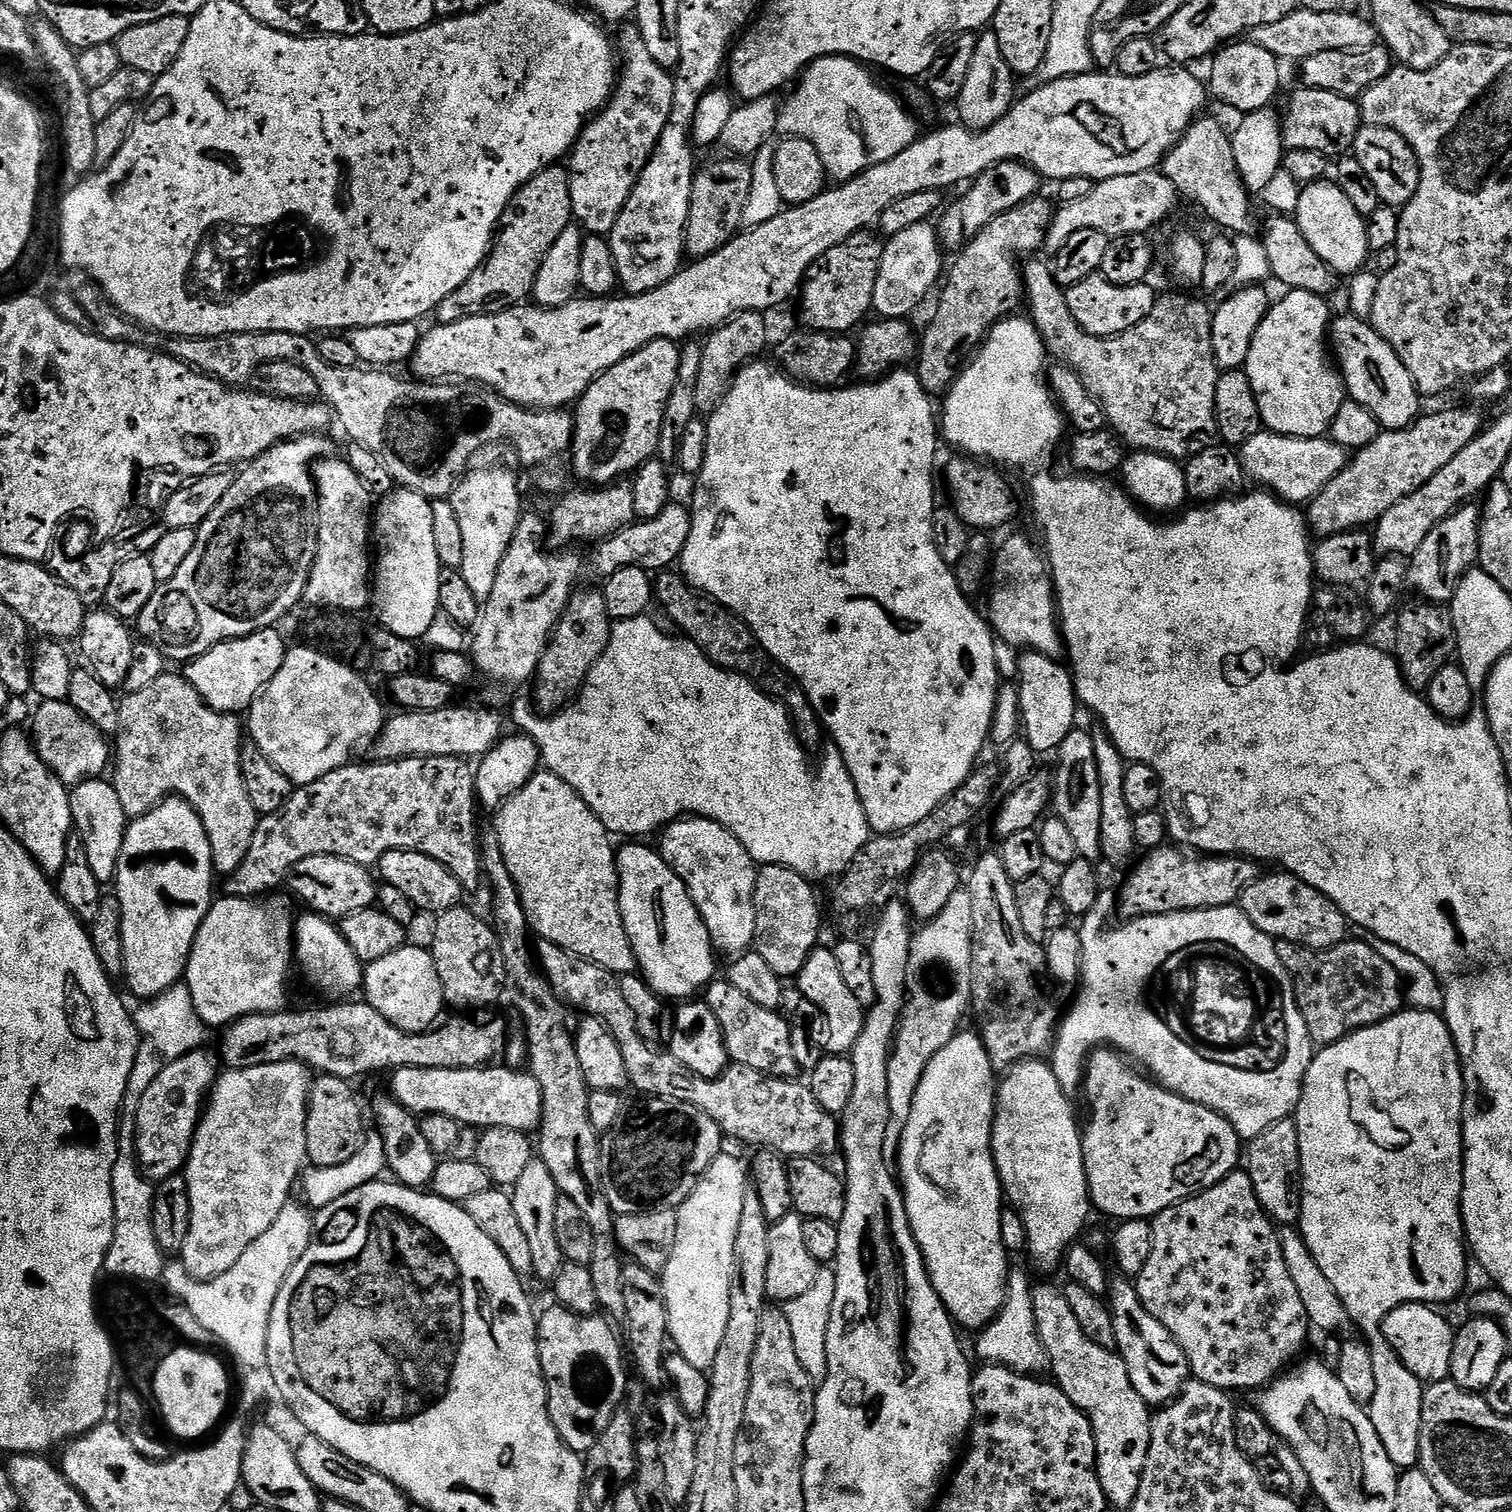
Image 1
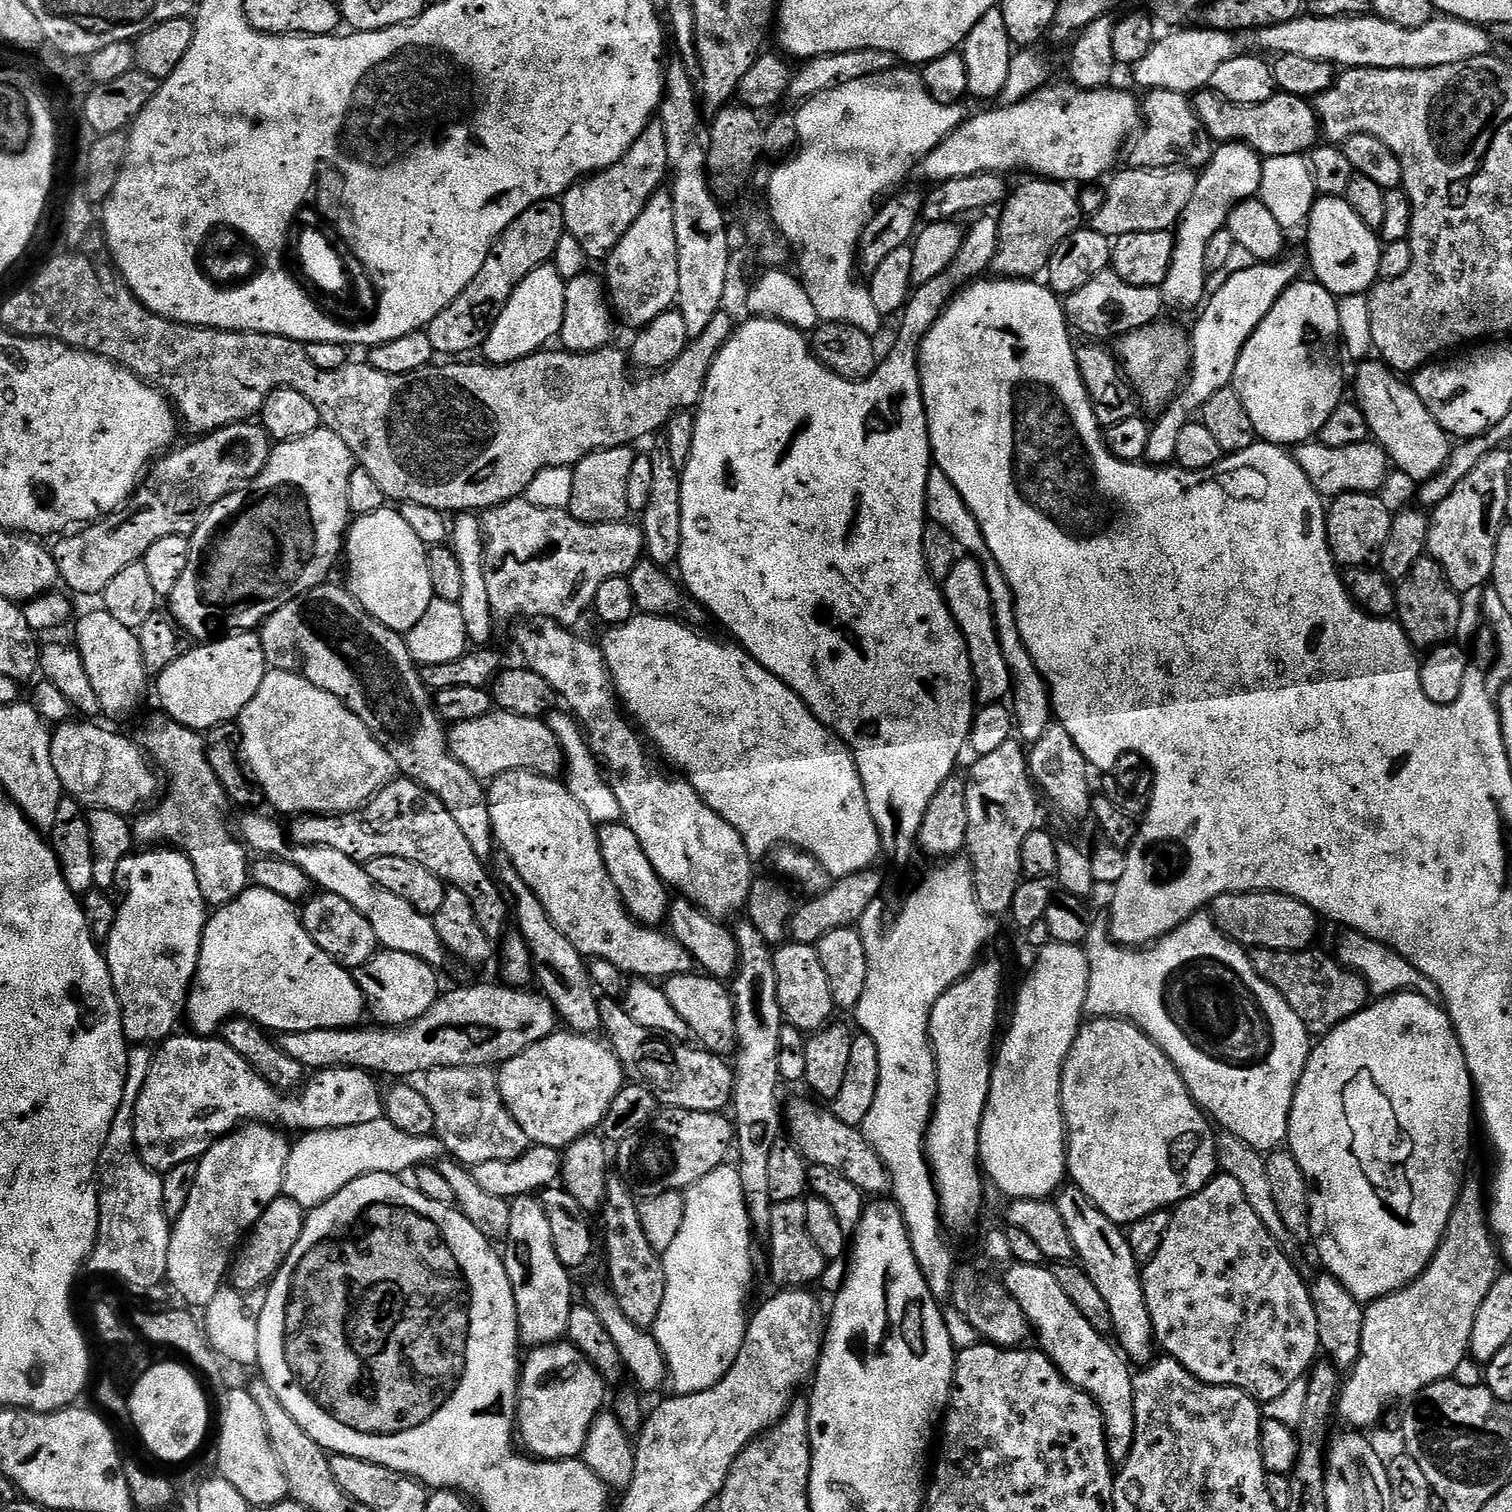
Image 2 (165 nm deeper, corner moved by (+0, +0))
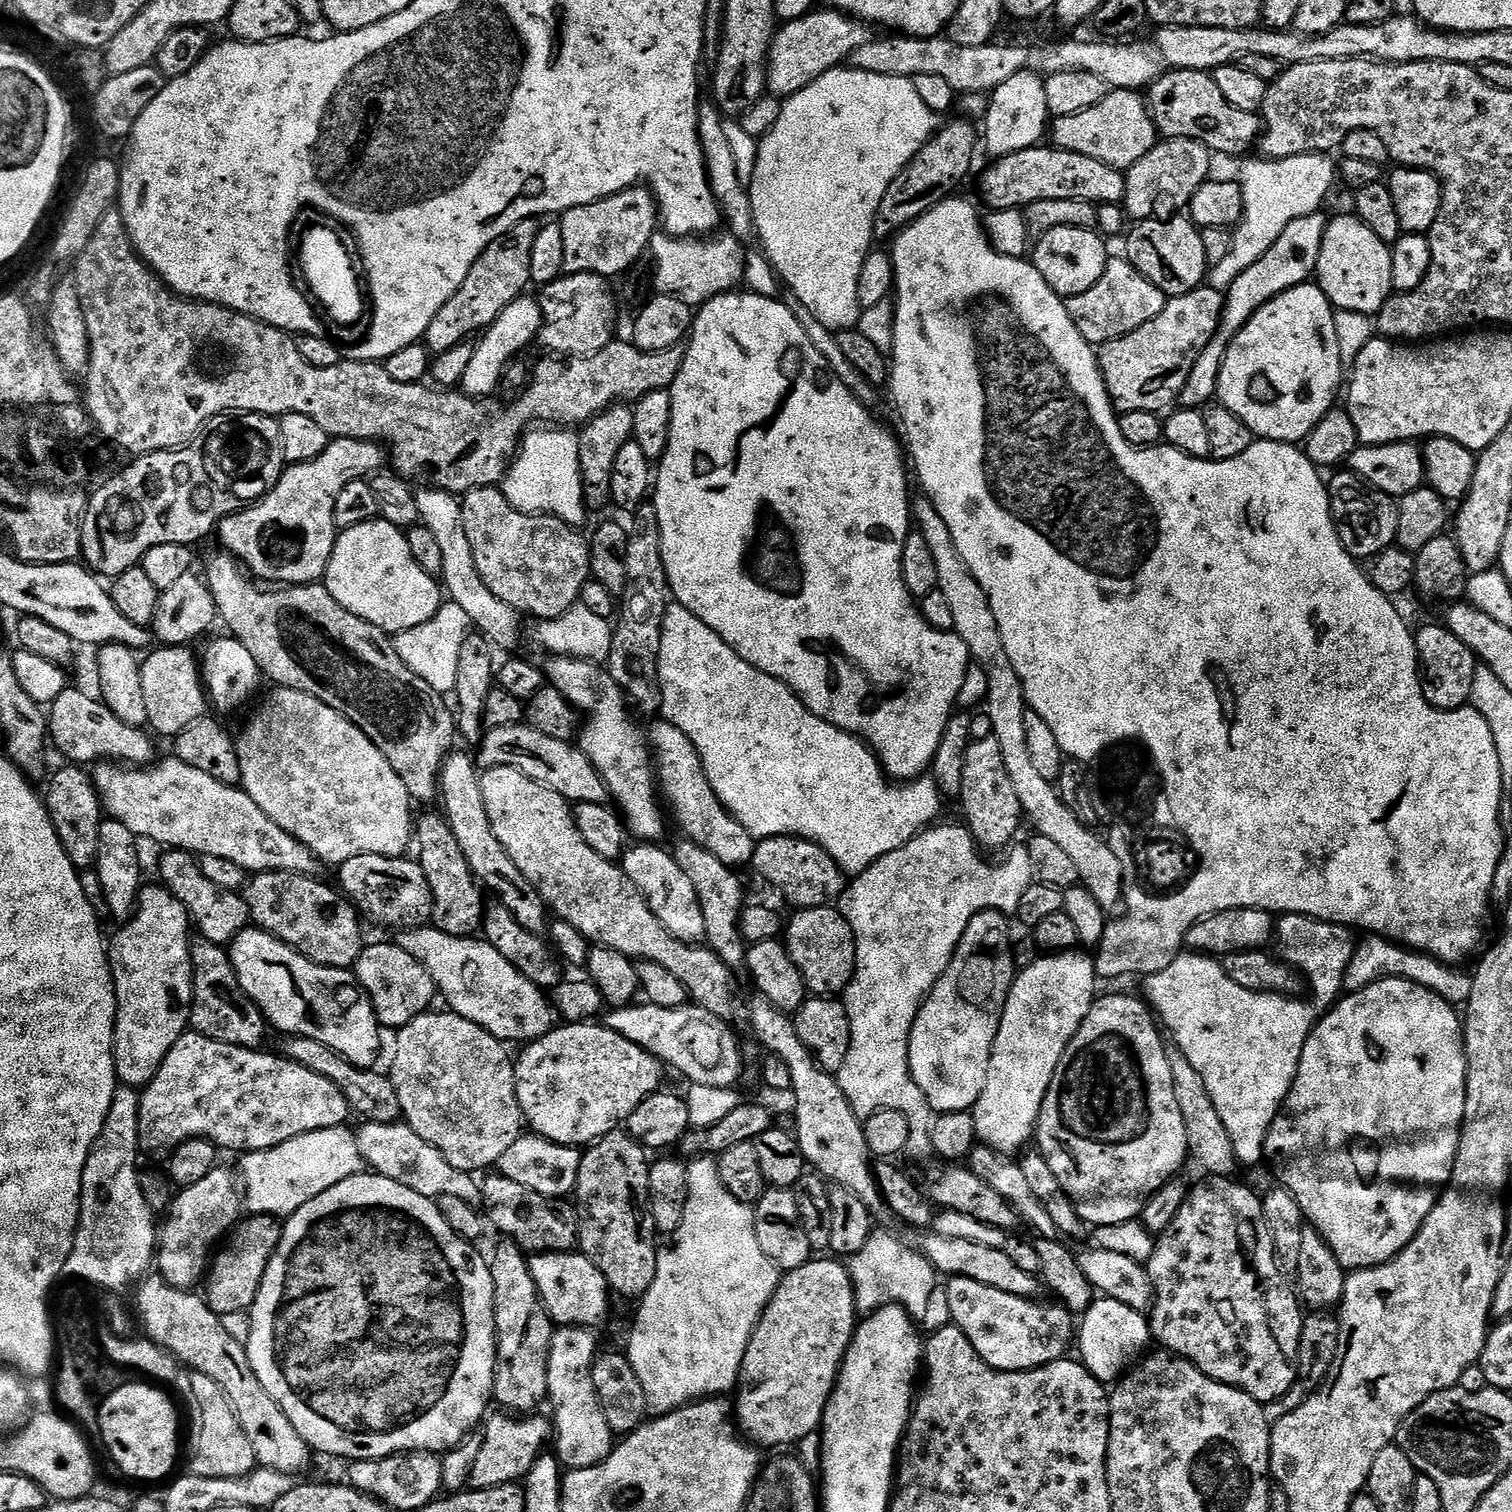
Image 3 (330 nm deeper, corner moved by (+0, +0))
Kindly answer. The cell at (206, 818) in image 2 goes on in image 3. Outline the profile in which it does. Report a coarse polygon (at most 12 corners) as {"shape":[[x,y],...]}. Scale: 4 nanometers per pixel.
{"shape":[[168,850],[159,883],[221,946],[250,924],[243,895],[214,886],[193,853]]}

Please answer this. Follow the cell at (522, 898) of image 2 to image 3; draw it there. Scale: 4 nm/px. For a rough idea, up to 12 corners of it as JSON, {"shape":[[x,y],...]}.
{"shape":[[449,752],[442,815],[477,881],[518,926],[544,934],[550,909],[498,842],[481,769]]}

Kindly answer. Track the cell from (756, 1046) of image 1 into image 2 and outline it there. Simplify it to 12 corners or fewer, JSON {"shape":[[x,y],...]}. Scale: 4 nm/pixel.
{"shape":[[693,970],[662,984],[707,1051],[736,1047],[729,985]]}

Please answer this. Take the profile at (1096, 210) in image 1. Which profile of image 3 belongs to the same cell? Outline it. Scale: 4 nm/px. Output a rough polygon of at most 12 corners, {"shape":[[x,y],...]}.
{"shape":[[1161,139],[1127,169],[1133,221],[1183,213],[1209,179],[1213,153]]}

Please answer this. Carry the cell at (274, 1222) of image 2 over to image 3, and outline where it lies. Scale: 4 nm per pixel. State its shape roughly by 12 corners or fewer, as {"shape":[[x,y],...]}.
{"shape":[[253,1213],[213,1257],[215,1313],[251,1309],[280,1245],[277,1217]]}

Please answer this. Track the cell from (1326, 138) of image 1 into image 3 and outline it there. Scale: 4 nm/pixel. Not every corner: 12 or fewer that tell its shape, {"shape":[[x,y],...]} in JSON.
{"shape":[[1165,71],[1146,99],[1161,137],[1243,157],[1261,117],[1230,106],[1215,75]]}

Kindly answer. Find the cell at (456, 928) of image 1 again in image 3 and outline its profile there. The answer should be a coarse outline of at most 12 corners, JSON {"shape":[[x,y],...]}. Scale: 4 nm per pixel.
{"shape":[[439,811],[414,840],[432,895],[431,923],[475,937],[485,893]]}

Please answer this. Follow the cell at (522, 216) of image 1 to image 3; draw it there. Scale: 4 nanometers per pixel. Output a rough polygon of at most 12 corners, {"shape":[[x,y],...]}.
{"shape":[[541,221],[518,222],[470,266],[422,341],[479,337],[532,284]]}

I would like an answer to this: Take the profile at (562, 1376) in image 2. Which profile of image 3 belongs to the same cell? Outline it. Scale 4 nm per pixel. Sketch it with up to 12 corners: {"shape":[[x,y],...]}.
{"shape":[[540,1414],[489,1415],[471,1487],[523,1481],[554,1436]]}

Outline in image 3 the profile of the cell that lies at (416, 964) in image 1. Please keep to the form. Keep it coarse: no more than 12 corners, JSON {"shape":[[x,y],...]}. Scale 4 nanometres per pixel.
{"shape":[[395,942],[354,971],[385,1029],[433,1007],[434,978]]}

